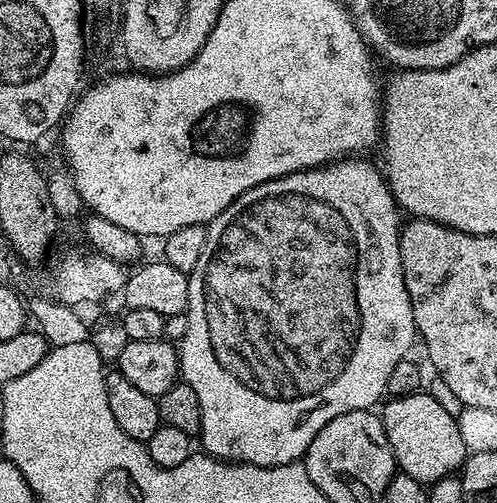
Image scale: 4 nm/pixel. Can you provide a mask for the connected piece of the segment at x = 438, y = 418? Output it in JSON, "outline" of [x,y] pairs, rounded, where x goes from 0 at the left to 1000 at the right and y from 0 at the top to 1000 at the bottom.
{"outline":[[[857,777],[819,789],[785,789],[767,807],[765,827],[799,930],[845,962],[869,966],[885,952],[915,946],[936,926],[942,895],[934,873],[926,873],[920,827],[905,823]]]}

